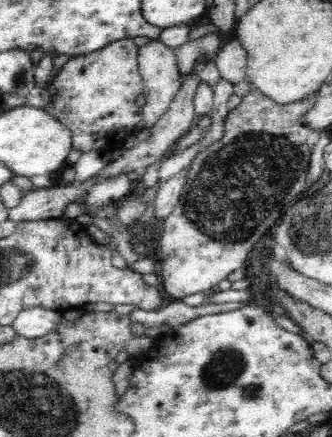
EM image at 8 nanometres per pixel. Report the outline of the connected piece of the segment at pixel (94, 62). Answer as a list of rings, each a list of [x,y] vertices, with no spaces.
[[[120,39],[88,55],[70,58],[50,82],[58,89],[58,95],[54,97],[54,103],[48,103],[44,109],[70,129],[71,137],[74,137],[74,147],[82,153],[90,149],[112,152],[121,148],[132,135],[135,125],[140,123],[142,110],[136,101],[140,99],[144,86],[139,72],[138,55],[139,47],[134,44],[133,39]]]

